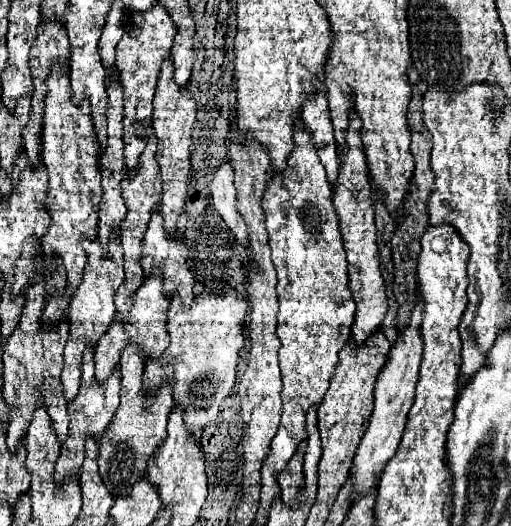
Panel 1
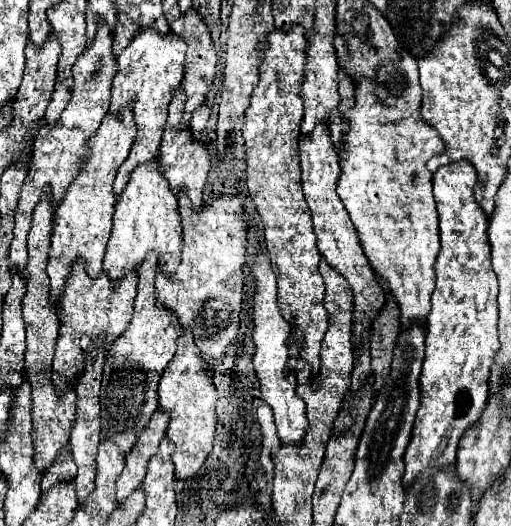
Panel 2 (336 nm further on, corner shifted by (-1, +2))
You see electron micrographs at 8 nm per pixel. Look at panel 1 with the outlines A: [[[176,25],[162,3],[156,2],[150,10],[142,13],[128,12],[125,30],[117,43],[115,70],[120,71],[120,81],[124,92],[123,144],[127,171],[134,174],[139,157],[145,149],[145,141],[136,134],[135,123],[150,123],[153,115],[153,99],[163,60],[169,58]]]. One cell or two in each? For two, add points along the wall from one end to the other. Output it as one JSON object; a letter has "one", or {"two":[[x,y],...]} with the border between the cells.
{"A":"one"}

